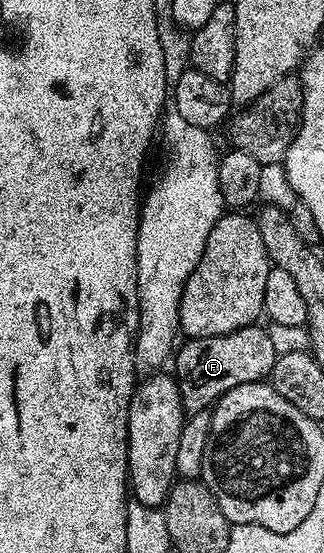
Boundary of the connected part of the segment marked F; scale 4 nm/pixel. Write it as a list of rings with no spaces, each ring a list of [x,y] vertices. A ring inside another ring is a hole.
[[[261,326],[240,328],[222,336],[208,336],[198,340],[189,338],[184,342],[186,344],[182,343],[175,352],[175,379],[181,401],[189,414],[212,409],[218,398],[235,386],[264,381],[272,373],[278,358],[268,331]]]

